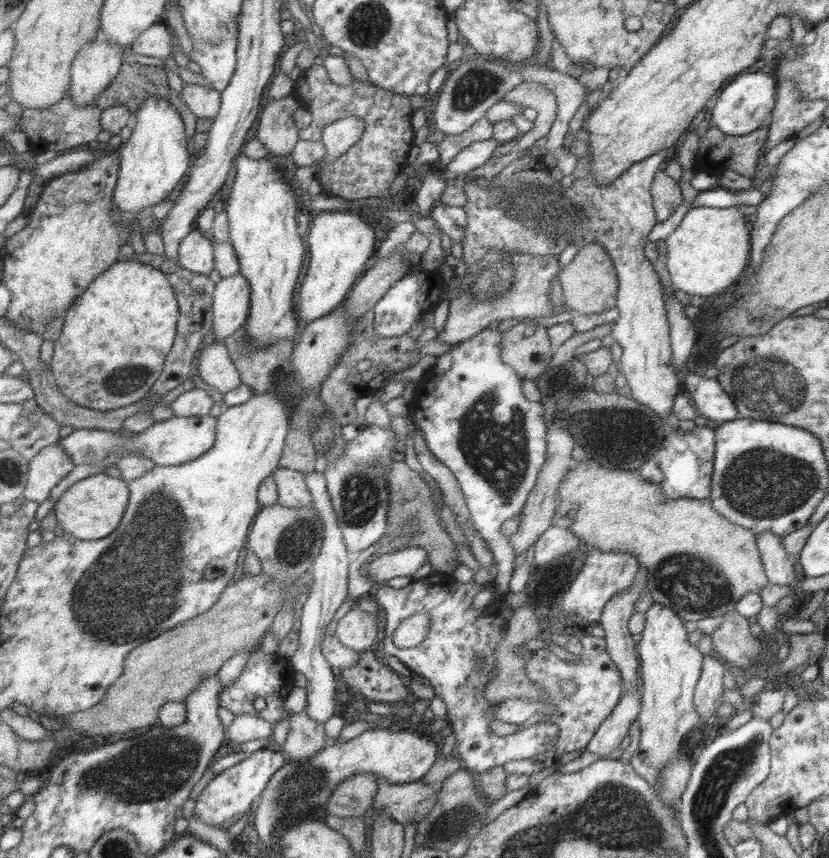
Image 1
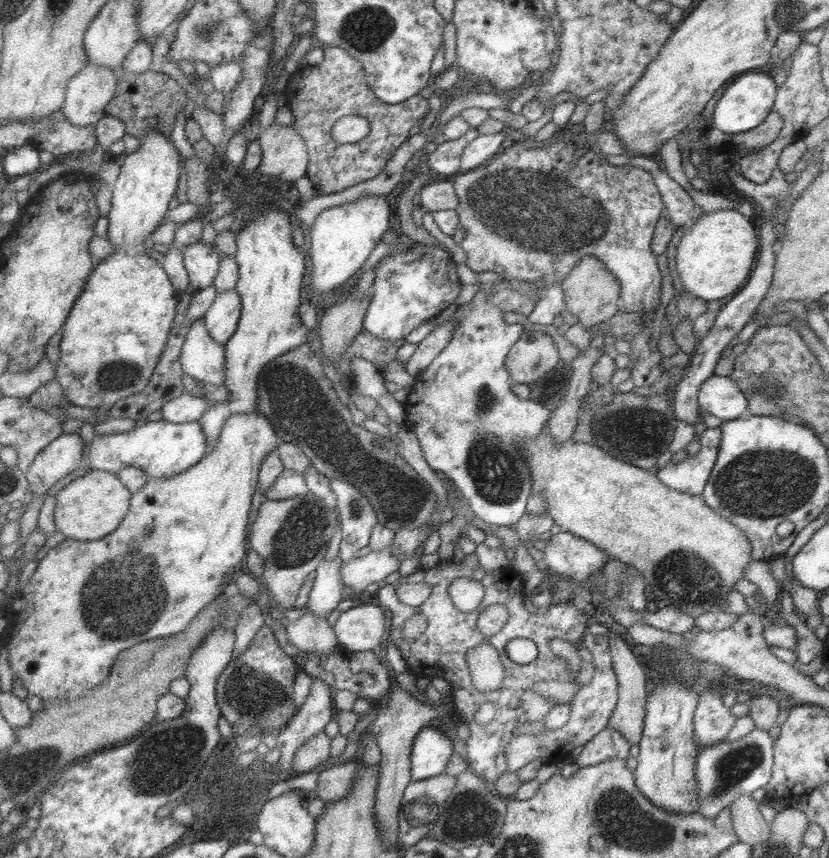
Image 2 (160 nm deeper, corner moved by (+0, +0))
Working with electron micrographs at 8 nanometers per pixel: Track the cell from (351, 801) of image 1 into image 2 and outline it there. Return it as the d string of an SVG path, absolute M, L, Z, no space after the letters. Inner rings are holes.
M353 759L323 769L316 779L315 796L325 803L342 799L351 790L356 768L357 764Z

